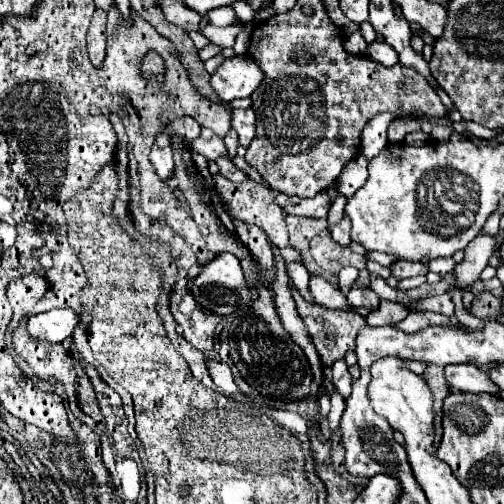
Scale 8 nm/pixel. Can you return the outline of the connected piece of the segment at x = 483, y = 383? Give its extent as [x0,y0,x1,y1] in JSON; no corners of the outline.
[444,365,498,395]

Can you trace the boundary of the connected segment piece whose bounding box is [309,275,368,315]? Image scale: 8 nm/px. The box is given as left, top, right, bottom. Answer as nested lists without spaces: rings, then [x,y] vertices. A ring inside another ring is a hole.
[[[310,276],[309,291],[317,304],[331,309],[358,311],[362,315],[368,315],[368,311],[364,311],[364,309],[354,309],[339,288],[333,286],[321,276]]]

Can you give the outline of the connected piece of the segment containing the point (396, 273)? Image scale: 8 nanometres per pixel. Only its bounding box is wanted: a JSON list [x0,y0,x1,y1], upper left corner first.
[390,261,428,279]

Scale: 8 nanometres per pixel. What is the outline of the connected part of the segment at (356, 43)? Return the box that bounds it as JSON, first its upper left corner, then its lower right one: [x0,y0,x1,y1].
[344,31,368,55]

